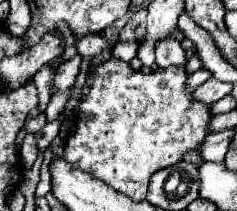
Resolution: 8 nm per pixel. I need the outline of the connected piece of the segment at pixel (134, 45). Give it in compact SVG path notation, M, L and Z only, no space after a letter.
M117 42L113 48L113 56L131 62L137 56L137 50L139 50L139 42Z

